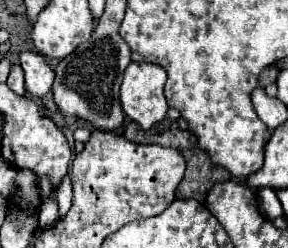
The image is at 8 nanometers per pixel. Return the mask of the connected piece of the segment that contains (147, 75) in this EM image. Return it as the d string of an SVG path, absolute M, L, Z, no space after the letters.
M130 62L124 70L124 80L120 86L122 110L130 120L150 130L152 124L164 120L168 112L168 102L164 98L166 70L158 64Z

